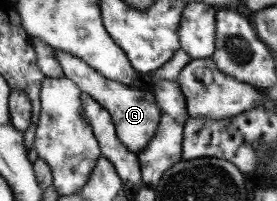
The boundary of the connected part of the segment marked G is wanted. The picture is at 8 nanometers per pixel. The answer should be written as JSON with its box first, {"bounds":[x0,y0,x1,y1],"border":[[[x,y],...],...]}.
{"bounds":[53,49,160,153],"border":[[[53,49],[55,58],[59,62],[64,77],[73,81],[77,88],[88,94],[99,106],[110,114],[117,138],[121,144],[132,153],[138,153],[145,148],[145,145],[151,140],[160,118],[160,110],[157,106],[154,94],[150,87],[127,86],[120,82],[115,82],[101,76],[95,69],[91,69],[83,60],[63,53],[61,50]]]}

